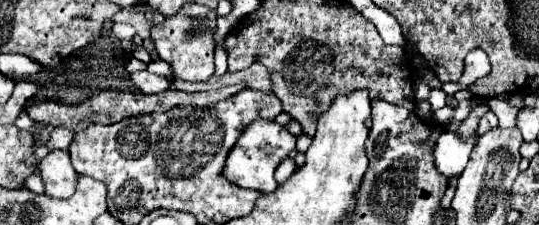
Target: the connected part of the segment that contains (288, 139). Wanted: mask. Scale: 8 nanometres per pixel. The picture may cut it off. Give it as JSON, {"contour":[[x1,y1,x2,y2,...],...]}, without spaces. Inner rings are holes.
{"contour":[[254,121,244,129,238,143,232,147,224,167,224,177,244,189,272,193,278,187,274,171,280,165,280,161,284,161,294,149,296,149,296,137,288,133,286,127,278,125,276,121]]}

